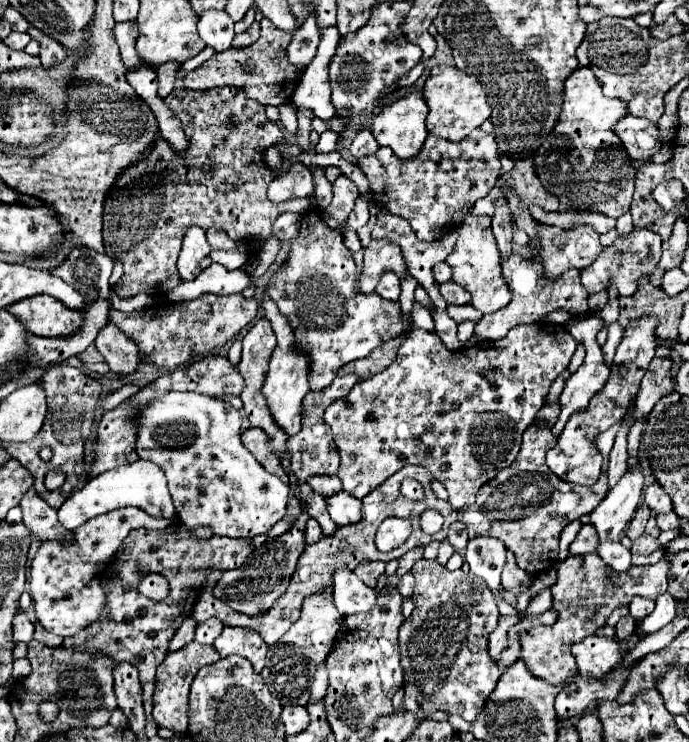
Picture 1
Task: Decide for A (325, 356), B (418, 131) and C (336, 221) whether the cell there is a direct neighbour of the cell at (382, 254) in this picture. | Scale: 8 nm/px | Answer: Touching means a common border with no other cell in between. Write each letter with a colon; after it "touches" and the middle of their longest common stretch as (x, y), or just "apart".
A: touches (359, 291)
B: apart
C: apart

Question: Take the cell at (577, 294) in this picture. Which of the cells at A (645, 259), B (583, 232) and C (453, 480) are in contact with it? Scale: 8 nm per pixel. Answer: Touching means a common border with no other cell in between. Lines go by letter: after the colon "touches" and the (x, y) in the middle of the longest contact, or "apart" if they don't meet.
A: touches (582, 284)
B: touches (556, 278)
C: touches (509, 331)

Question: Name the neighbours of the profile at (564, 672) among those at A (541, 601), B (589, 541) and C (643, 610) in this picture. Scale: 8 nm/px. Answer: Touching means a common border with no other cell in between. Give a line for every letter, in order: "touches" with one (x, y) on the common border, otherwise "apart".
A: touches (552, 597)
B: touches (583, 553)
C: touches (643, 596)

